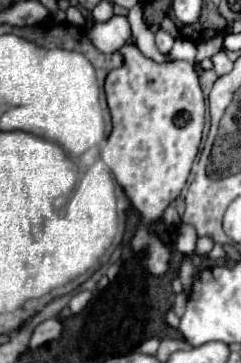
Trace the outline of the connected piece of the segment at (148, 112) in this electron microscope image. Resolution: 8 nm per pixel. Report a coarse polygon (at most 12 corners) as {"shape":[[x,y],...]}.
{"shape":[[125,45],[105,79],[101,153],[141,217],[147,271],[171,247],[149,227],[179,197],[203,135],[193,63]]}

